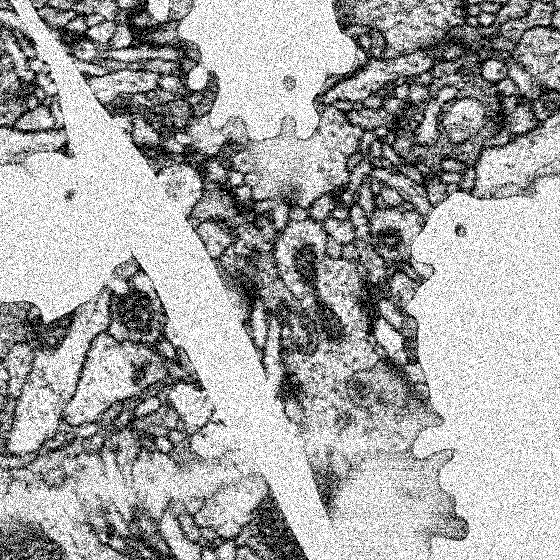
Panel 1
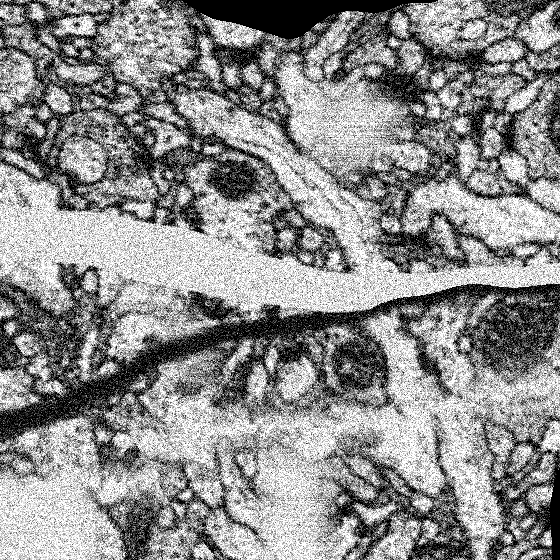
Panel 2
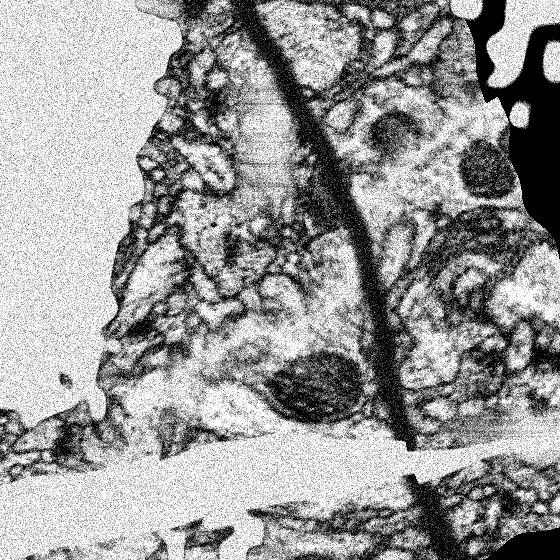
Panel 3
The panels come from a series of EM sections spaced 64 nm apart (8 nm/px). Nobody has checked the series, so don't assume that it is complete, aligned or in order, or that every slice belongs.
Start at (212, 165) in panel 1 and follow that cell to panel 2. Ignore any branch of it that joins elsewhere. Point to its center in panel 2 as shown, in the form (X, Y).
(334, 264)

